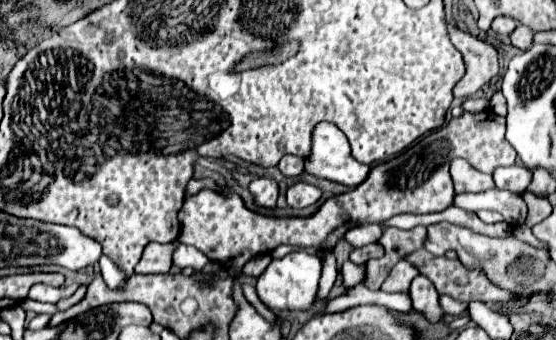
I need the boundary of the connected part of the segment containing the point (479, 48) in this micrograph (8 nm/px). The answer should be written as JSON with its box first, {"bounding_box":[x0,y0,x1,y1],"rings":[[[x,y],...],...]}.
{"bounding_box":[447,21,499,99],"rings":[[[447,21],[449,37],[453,45],[463,53],[467,73],[465,77],[455,85],[453,95],[457,99],[465,99],[475,95],[485,83],[489,83],[499,73],[499,57],[497,49],[489,43],[477,39],[475,35],[459,29],[455,23]]]}

